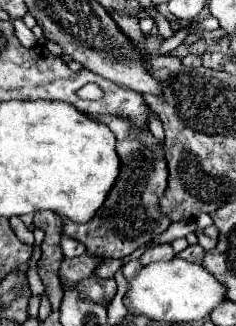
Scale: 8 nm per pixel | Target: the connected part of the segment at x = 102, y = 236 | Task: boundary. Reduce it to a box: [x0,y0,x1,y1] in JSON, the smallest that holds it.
[64,116,172,258]

